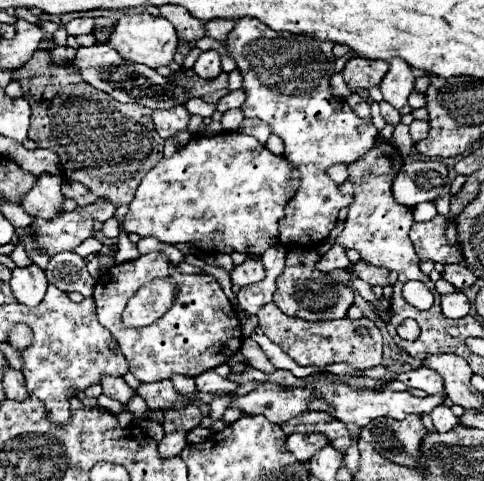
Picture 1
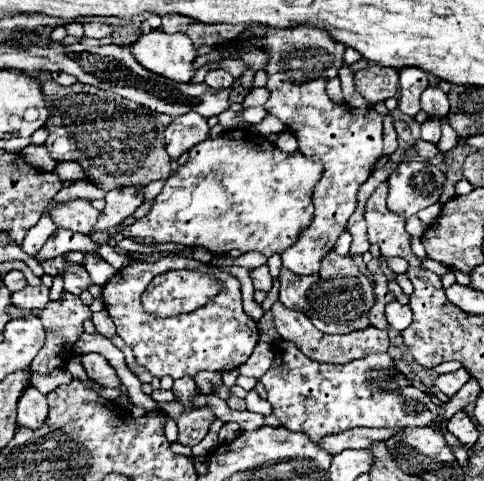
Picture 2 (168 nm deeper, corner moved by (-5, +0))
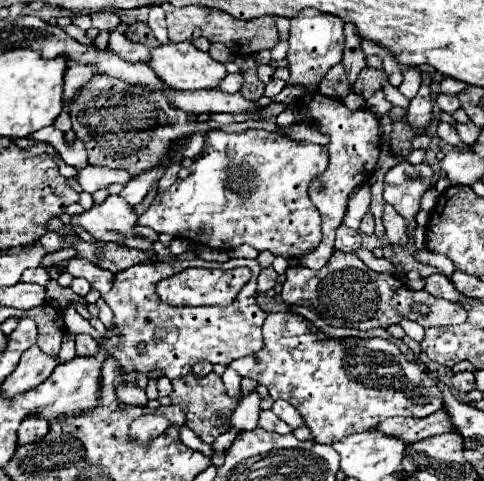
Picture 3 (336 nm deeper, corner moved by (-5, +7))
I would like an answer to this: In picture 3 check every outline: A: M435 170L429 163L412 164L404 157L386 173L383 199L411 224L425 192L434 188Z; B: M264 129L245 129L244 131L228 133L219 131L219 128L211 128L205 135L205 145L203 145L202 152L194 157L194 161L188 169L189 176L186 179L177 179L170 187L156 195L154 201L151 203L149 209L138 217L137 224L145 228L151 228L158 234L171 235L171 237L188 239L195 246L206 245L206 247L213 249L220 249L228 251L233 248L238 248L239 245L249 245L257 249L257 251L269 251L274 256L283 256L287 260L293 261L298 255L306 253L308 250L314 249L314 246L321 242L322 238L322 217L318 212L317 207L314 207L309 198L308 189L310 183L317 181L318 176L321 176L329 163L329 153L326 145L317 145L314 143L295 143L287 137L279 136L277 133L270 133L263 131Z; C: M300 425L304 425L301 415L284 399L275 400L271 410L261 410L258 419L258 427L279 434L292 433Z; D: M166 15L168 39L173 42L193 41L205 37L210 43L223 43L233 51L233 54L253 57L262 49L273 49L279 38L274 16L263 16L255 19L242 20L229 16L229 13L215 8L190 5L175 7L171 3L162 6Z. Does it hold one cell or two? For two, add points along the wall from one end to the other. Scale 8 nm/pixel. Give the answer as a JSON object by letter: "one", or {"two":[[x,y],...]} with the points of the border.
{"A":"one","B":"one","C":{"two":[[270,410],[282,419],[293,427]]},"D":"one"}

